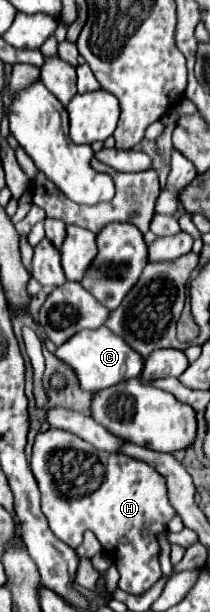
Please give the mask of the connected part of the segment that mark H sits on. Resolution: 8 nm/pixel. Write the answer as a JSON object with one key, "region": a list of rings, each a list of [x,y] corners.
{"region":[[[47,429],[45,433],[37,433],[35,437],[31,473],[41,491],[41,511],[57,539],[77,549],[83,541],[83,533],[93,531],[103,547],[103,553],[115,559],[115,567],[121,575],[119,589],[125,593],[141,595],[159,581],[161,577],[159,535],[167,531],[167,523],[177,513],[167,497],[167,485],[163,477],[159,477],[159,473],[155,473],[151,465],[139,459],[123,457],[119,453],[101,451],[89,445],[87,441],[75,437],[73,433],[61,429]]]}

